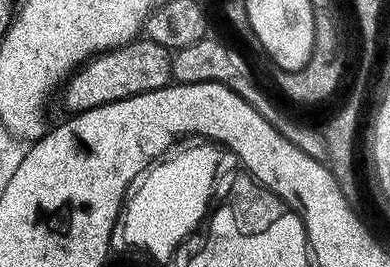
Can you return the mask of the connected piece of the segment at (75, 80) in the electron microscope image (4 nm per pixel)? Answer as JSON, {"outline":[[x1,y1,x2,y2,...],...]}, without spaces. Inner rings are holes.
{"outline":[[139,37,125,46,115,50,106,50,96,54,89,62,83,62,61,87,62,102,70,109,71,115,83,110,100,108,104,104,112,104,120,100,128,100,132,96,140,96,144,92,156,92,160,88,171,85,172,52,152,39]]}

